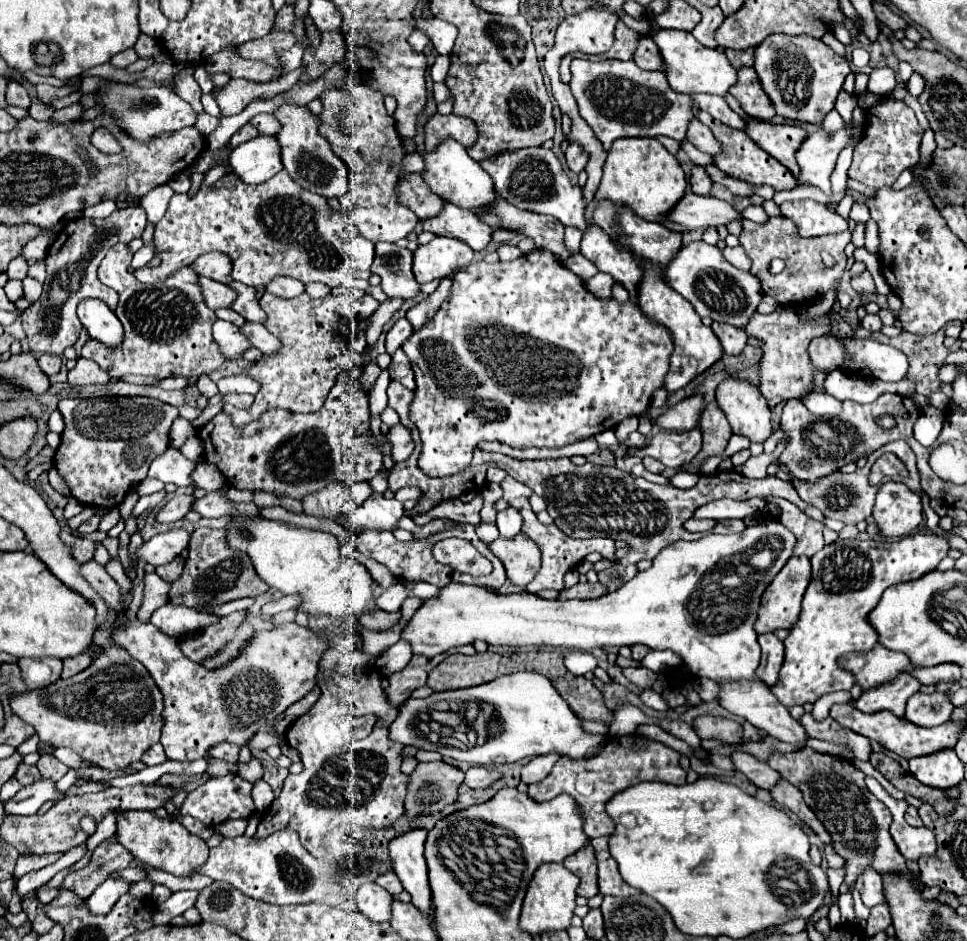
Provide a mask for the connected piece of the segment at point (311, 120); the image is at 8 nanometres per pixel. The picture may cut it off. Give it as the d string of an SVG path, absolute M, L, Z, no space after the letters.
M288 104L282 106L274 116L282 124L282 130L276 138L282 146L282 162L290 178L298 182L304 190L310 190L314 194L320 194L324 198L340 198L348 190L348 184L350 184L348 166L344 166L344 162L340 162L340 158L336 158L332 150L328 150L328 142L320 138L316 130L318 116L310 114L308 108L298 108L298 106L288 106Z

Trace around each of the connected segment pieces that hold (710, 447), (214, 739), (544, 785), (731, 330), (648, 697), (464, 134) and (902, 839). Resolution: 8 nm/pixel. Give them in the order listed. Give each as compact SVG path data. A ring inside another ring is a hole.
M712 402L706 406L704 414L702 414L702 420L700 420L700 430L702 430L702 438L704 438L704 446L700 450L700 454L690 462L686 464L682 470L686 472L692 472L692 474L698 474L700 472L700 466L704 464L706 458L710 456L720 456L732 436L732 430L728 426L728 420L724 418L724 412L718 410L718 404Z
M92 560L80 568L86 582L118 616L110 636L112 642L128 650L132 658L140 660L164 694L164 730L160 742L168 760L192 762L204 758L208 756L208 750L220 742L244 746L258 730L268 728L288 706L298 702L316 686L318 662L330 644L308 628L288 622L278 624L268 632L256 632L236 660L220 670L206 670L180 654L174 636L160 632L150 622L140 622L138 618L126 616L128 606L124 606L120 588L108 576L104 566Z
M608 736L604 748L596 756L580 758L580 760L562 756L542 782L528 786L528 794L534 800L552 800L562 792L570 794L582 806L586 836L598 838L598 836L610 836L616 826L606 812L606 802L614 794L626 790L628 786L636 786L646 780L678 784L678 786L686 784L686 770L680 768L680 754L664 746L662 742L650 738L638 736L638 742L634 744L632 736Z
M714 322L712 324L712 330L718 336L718 340L722 342L726 354L738 356L744 350L746 340L748 340L748 336L746 336L744 330L736 330L734 326L724 326L722 322Z
M644 690L644 692L640 694L640 698L642 698L642 702L644 702L646 706L650 706L650 708L654 708L654 710L668 710L668 708L670 708L668 702L666 702L660 694L656 694L656 692L652 692L652 690Z
M434 114L426 124L426 152L436 150L436 146L448 138L460 142L464 148L472 148L478 140L478 132L476 126L466 118L454 118L454 114Z
M866 776L866 786L872 794L876 794L878 800L886 804L886 808L892 812L892 826L890 834L900 850L900 854L906 860L918 860L924 854L936 854L936 840L934 834L928 828L914 828L904 820L906 812L906 800L894 800L880 784L876 778Z

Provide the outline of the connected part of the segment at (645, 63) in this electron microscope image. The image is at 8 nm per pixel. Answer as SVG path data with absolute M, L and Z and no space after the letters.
M650 36L640 38L640 46L634 54L634 62L642 68L642 70L660 70L664 72L664 60L660 58L660 50L654 44L654 40Z

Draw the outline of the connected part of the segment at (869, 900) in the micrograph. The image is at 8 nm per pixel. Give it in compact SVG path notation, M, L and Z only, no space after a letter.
M868 866L868 868L860 874L860 878L856 878L854 888L860 890L862 902L864 902L866 906L876 906L876 904L884 902L882 876L880 876L872 866Z

